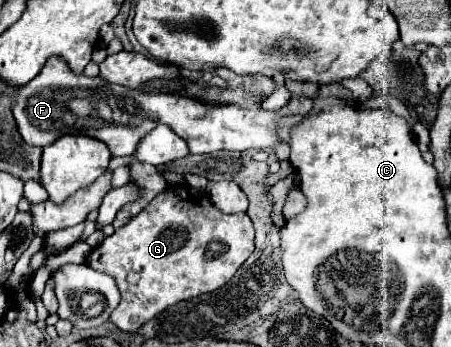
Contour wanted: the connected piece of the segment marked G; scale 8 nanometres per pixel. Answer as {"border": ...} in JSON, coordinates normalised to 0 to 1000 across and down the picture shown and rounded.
{"border":[[[397,533],[357,550],[304,625],[264,654],[251,677],[233,683],[224,706],[202,718],[193,758],[197,769],[246,793],[268,839],[268,873],[246,902],[246,925],[268,954],[304,954],[322,925],[339,919],[370,885],[494,827],[561,723],[565,666],[548,614],[503,620],[481,608],[455,550],[441,545],[441,556],[432,556],[415,533]]]}

